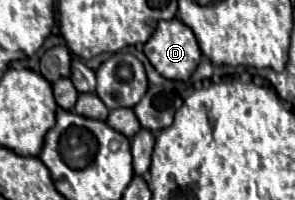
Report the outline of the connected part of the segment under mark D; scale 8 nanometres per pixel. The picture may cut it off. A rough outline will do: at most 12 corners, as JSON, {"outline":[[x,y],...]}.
{"outline":[[180,19],[160,21],[144,55],[166,79],[186,81],[202,51]]}

